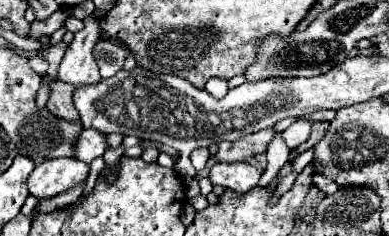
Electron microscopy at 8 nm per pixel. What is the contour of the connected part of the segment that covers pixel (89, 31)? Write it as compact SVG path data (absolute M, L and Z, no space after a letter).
M93 17L85 19L85 29L75 33L73 43L69 45L61 67L59 67L59 79L65 83L71 83L75 87L83 85L95 85L101 81L99 67L91 55L93 45L99 41L99 23Z

